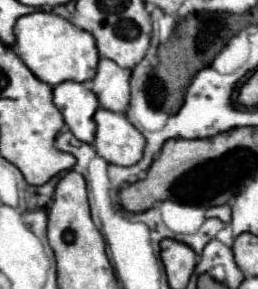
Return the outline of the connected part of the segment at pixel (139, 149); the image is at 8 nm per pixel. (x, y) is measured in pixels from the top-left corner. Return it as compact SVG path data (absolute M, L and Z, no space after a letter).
M99 109L93 119L97 123L95 149L99 157L103 157L107 163L123 167L141 161L145 137L129 123L125 113Z

